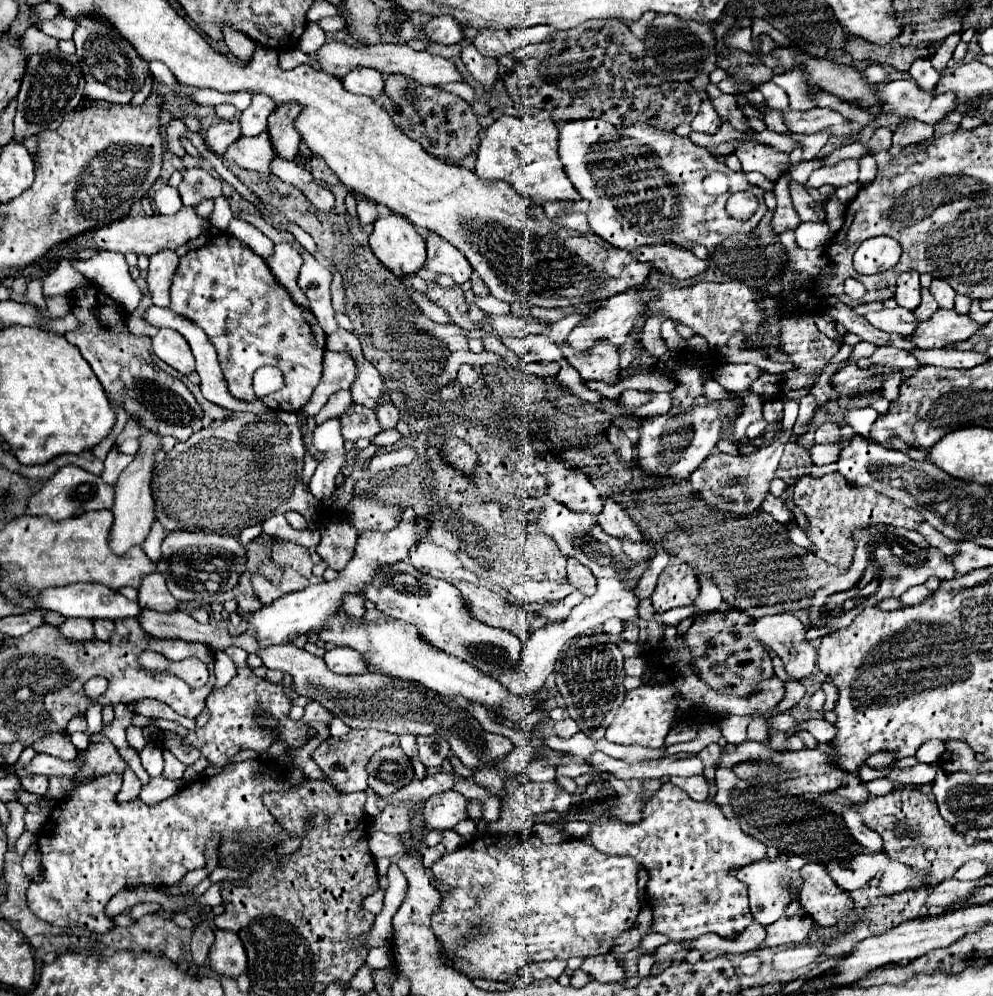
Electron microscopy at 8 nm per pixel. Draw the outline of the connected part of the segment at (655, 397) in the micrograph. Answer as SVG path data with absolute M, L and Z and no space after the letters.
M646 390L644 394L650 396L650 402L646 402L644 406L636 408L630 416L636 416L636 418L642 418L642 416L648 416L648 414L666 414L672 406L670 402L670 396L668 394L662 394L662 392L650 392Z

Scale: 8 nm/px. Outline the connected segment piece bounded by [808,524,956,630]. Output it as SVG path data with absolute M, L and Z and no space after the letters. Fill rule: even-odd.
M874 524L868 528L856 528L852 532L852 540L856 544L852 564L848 570L834 578L828 586L822 586L812 596L812 604L808 608L808 620L812 628L826 628L826 630L840 630L860 614L860 610L874 606L882 598L898 598L908 586L924 584L930 576L936 576L940 580L954 578L954 568L940 568L940 550L934 546L928 546L922 536L912 536L912 530L888 526L888 524ZM844 592L844 598L850 598L854 602L854 608L850 610L830 610L830 594Z

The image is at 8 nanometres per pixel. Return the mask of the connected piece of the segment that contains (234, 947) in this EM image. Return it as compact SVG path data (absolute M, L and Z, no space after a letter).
M216 930L216 942L210 948L208 954L210 966L214 972L236 978L240 974L246 974L246 950L240 942L240 938L230 930Z

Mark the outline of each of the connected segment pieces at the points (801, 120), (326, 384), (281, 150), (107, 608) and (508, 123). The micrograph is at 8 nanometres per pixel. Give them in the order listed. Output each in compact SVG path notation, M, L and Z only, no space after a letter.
M810 108L810 110L782 110L784 124L790 132L796 134L818 134L822 130L828 130L836 136L850 136L852 128L850 122L846 122L838 112L828 108Z
M326 350L322 380L300 412L306 416L316 416L332 394L340 390L348 390L348 386L354 382L354 376L356 376L356 366L352 358L348 358L348 354Z
M280 106L268 116L268 134L278 158L294 160L298 156L300 134L292 128L292 120L300 112L300 106Z
M84 582L62 586L62 588L48 588L48 590L40 592L34 598L34 604L38 608L44 608L44 610L60 612L66 618L68 616L82 616L82 618L90 618L90 620L94 620L94 618L110 618L110 620L116 620L116 618L138 616L138 612L140 612L138 602L132 602L132 600L124 598L120 592L116 592L116 590L108 588L108 586L84 584Z
M502 116L486 128L482 144L476 152L476 174L486 180L508 182L518 194L526 196L534 204L542 204L544 200L580 200L580 194L560 166L560 158L556 154L556 138L558 130L552 120L538 120L534 116Z

